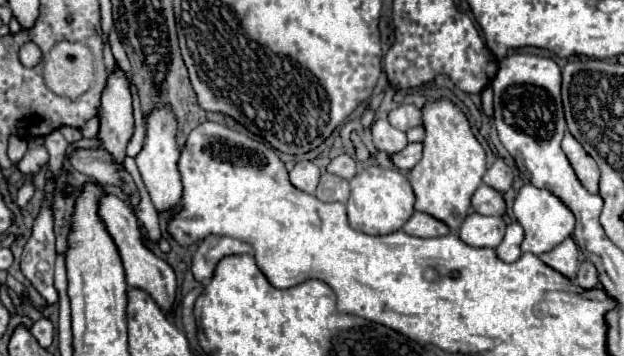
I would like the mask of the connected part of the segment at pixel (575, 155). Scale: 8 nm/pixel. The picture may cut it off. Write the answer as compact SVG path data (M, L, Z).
M566 132L562 140L562 150L568 156L578 180L590 194L598 194L598 180L600 180L600 170L594 162L594 158L574 140L570 132Z

